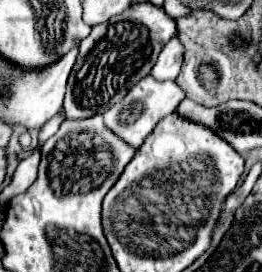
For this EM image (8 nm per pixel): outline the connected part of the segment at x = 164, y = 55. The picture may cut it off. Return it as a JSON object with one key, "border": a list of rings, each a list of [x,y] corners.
{"border":[[[171,38],[159,54],[157,64],[151,70],[155,80],[175,80],[183,62],[183,46],[177,38]]]}

